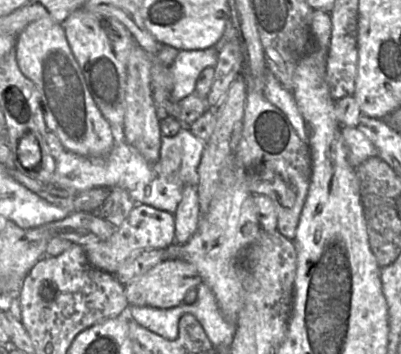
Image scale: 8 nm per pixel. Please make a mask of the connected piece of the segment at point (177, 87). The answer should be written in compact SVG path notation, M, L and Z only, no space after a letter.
M215 47L179 51L169 66L173 77L171 95L179 101L194 93L199 74L206 67L214 67L218 55L219 51Z

